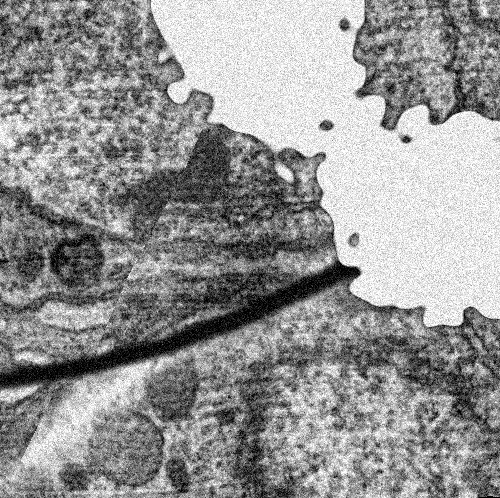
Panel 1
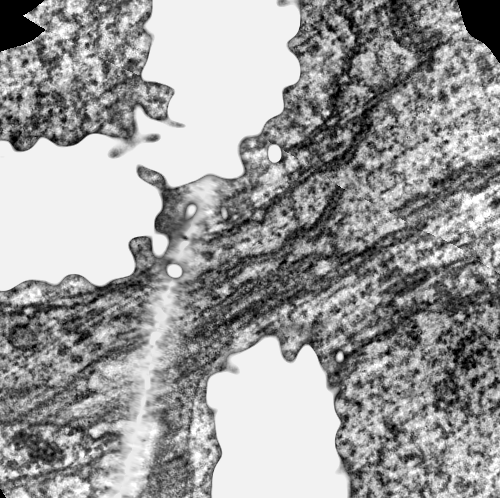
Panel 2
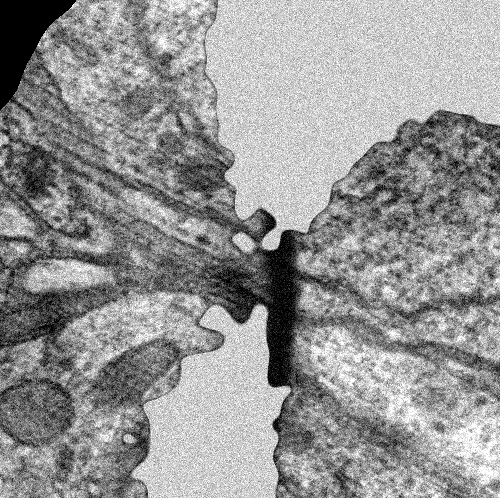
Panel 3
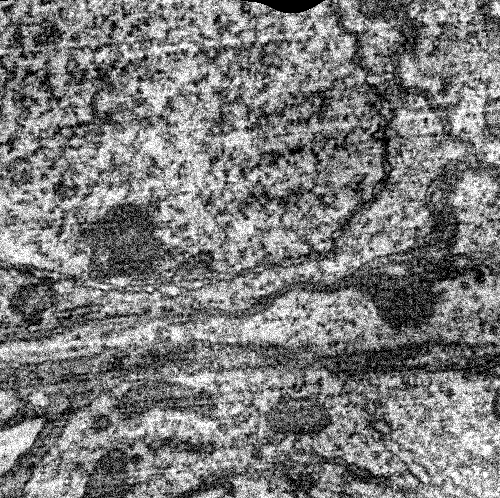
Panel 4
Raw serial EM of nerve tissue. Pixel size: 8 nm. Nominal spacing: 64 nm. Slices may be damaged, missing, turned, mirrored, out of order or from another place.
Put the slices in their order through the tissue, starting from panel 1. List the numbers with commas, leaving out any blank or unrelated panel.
1, 4, 3, 2

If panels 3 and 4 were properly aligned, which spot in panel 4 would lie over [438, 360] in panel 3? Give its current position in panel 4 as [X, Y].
[376, 274]

